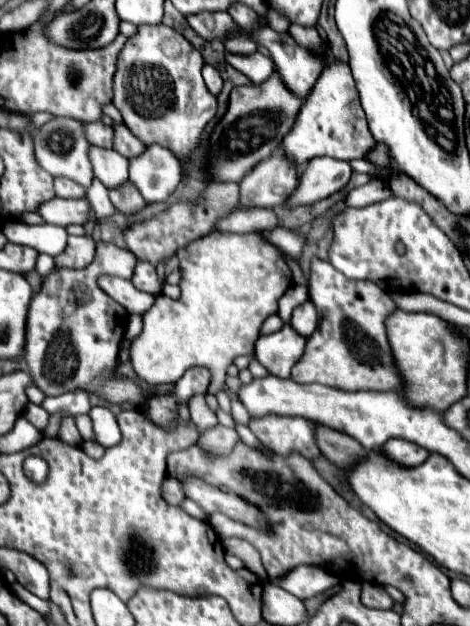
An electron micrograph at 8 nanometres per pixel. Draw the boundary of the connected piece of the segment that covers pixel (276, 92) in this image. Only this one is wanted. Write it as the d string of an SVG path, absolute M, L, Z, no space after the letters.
M277 68L263 84L235 88L231 92L229 110L209 140L209 164L215 180L241 182L255 164L277 152L285 134L293 128L301 106L303 100L283 84Z

